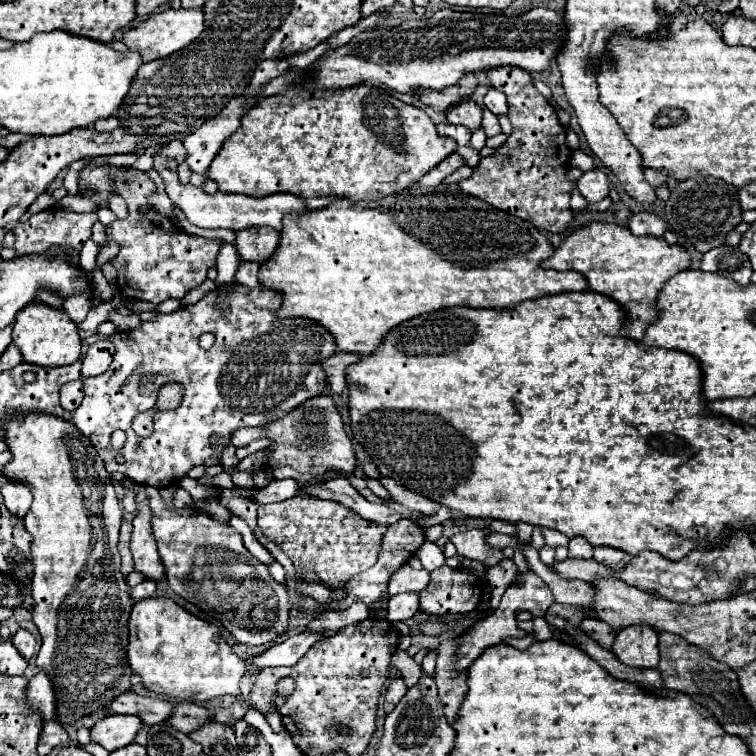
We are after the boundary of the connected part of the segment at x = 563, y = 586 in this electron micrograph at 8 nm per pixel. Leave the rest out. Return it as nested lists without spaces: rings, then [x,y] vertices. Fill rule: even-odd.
[[[534,550],[526,554],[526,560],[530,568],[548,584],[556,602],[574,604],[574,606],[592,606],[594,588],[590,584],[584,584],[582,580],[560,580],[560,576],[556,576],[550,566],[540,562],[540,556]]]

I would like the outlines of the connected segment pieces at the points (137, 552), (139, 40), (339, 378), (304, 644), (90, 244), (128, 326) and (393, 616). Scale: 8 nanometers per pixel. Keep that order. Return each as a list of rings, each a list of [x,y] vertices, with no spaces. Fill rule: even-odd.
[[[142,508],[132,526],[132,542],[130,542],[130,550],[132,550],[132,558],[134,558],[134,570],[140,572],[146,580],[162,580],[164,578],[164,570],[160,564],[160,554],[156,552],[156,540],[152,540],[152,530],[150,530],[150,520],[152,520],[152,512],[150,508]]]
[[[164,10],[160,14],[152,14],[148,20],[140,22],[136,28],[130,28],[124,32],[122,42],[130,48],[136,50],[144,62],[152,62],[158,58],[164,58],[172,52],[178,52],[180,48],[188,46],[200,32],[204,30],[204,14],[202,10]]]
[[[334,352],[328,360],[322,360],[322,368],[326,372],[326,382],[332,394],[342,394],[346,390],[344,384],[344,370],[348,368],[348,364],[354,364],[356,360],[360,360],[360,356],[356,354],[348,354],[348,352]]]
[[[314,632],[296,634],[292,638],[286,638],[282,644],[274,644],[270,650],[257,656],[255,665],[259,670],[266,667],[292,666],[296,660],[304,656],[304,652],[308,652],[312,644],[320,640],[322,640],[322,634],[314,634]]]
[[[88,240],[88,242],[84,244],[84,248],[82,248],[82,254],[80,254],[80,268],[86,270],[88,274],[98,268],[98,264],[96,264],[98,252],[100,252],[100,250],[98,250],[98,246],[94,244],[94,240]]]
[[[118,312],[110,314],[110,316],[108,316],[108,322],[116,324],[120,330],[134,330],[134,328],[138,328],[138,326],[142,324],[142,322],[140,322],[140,318],[138,318],[136,314],[122,316],[122,314],[118,314]]]
[[[418,592],[398,594],[388,600],[388,620],[390,622],[406,622],[418,612]]]

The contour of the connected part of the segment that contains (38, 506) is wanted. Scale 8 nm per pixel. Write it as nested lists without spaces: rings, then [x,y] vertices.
[[[30,412],[30,414],[18,414],[18,416],[12,416],[12,414],[6,414],[2,416],[2,430],[4,430],[4,442],[8,444],[8,450],[12,452],[12,460],[4,466],[4,476],[10,480],[10,482],[22,482],[24,486],[30,488],[32,496],[34,496],[34,502],[24,518],[24,526],[26,530],[32,534],[34,542],[32,542],[32,562],[34,562],[34,578],[32,578],[32,598],[34,598],[34,608],[32,608],[32,616],[34,616],[34,624],[38,626],[40,630],[40,636],[42,636],[42,648],[38,652],[38,666],[40,670],[44,670],[52,684],[54,684],[54,692],[56,692],[56,700],[58,700],[58,710],[56,710],[56,722],[60,722],[66,730],[70,730],[74,736],[74,732],[80,728],[80,726],[86,726],[86,728],[92,728],[100,718],[104,718],[104,712],[100,712],[100,708],[104,708],[104,704],[108,704],[108,700],[120,692],[128,692],[130,690],[130,676],[132,676],[132,670],[128,668],[128,660],[126,660],[126,650],[128,650],[128,618],[130,618],[130,610],[132,610],[132,598],[130,598],[130,588],[124,580],[124,576],[120,574],[120,554],[118,554],[118,528],[120,528],[120,522],[122,522],[122,512],[120,512],[120,506],[118,506],[118,498],[116,498],[116,492],[110,492],[110,484],[102,484],[98,480],[88,480],[86,472],[88,468],[92,466],[104,466],[96,448],[92,446],[92,442],[74,426],[70,424],[68,420],[60,418],[60,416],[50,416],[50,414],[44,414],[44,412]]]

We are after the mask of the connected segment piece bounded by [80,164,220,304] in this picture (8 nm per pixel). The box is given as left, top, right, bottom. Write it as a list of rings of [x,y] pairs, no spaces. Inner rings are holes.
[[[88,164],[80,172],[80,186],[96,186],[96,194],[88,194],[82,190],[84,198],[92,198],[94,202],[108,200],[110,188],[108,188],[108,174],[116,174],[116,190],[118,194],[128,202],[128,218],[116,220],[106,228],[108,240],[116,240],[120,246],[118,256],[112,260],[114,268],[118,270],[118,286],[122,296],[144,300],[152,304],[160,304],[168,298],[182,298],[190,288],[196,288],[202,284],[202,280],[208,274],[208,268],[216,264],[220,240],[208,240],[200,236],[190,236],[178,228],[172,228],[172,222],[152,210],[146,200],[154,192],[152,180],[138,170],[132,168],[114,168],[114,166],[92,166]],[[122,178],[128,178],[130,184],[124,184]]]

